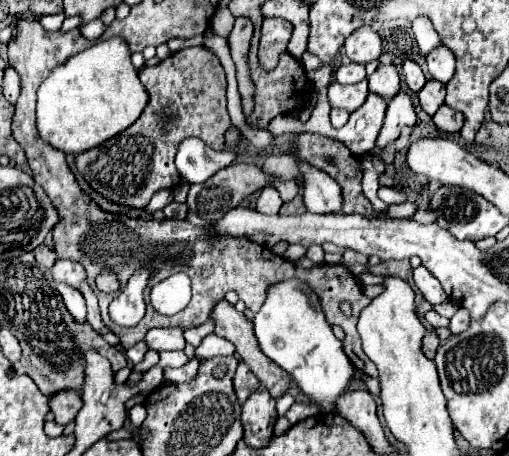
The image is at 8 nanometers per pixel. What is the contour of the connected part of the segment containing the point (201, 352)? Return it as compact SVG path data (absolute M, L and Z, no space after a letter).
M210 334L210 336L206 336L204 340L202 340L202 344L196 348L196 358L198 360L206 360L208 356L210 358L214 358L214 356L226 356L226 354L234 354L234 346L228 342L228 340L224 340L224 338L220 338L220 336L216 336L216 334Z

